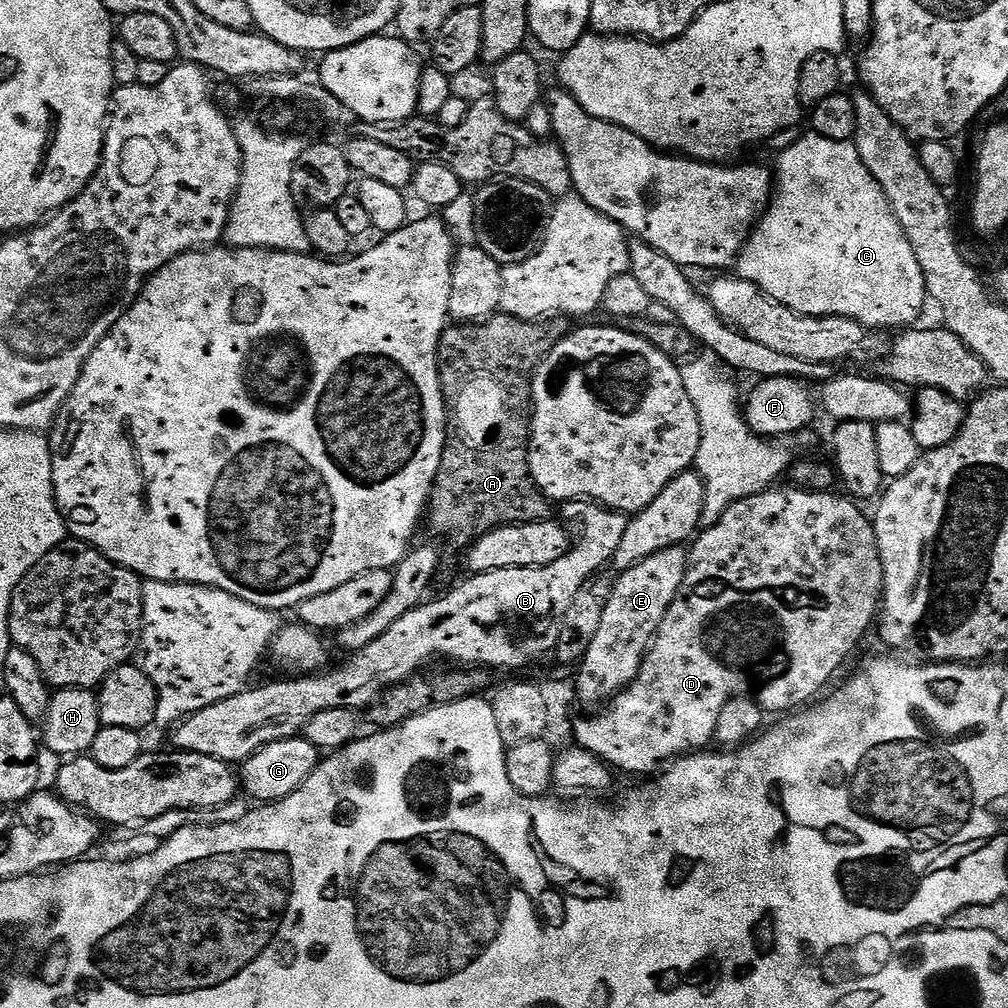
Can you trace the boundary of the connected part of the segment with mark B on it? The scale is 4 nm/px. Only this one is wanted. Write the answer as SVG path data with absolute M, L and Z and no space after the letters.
M569 500L561 508L564 509L558 513L559 519L565 525L571 526L574 532L576 527L577 536L575 532L574 543L566 554L562 554L562 558L558 558L558 562L550 562L550 566L541 568L507 568L469 575L469 580L462 581L445 596L440 596L437 600L429 599L414 610L402 614L402 618L398 618L398 622L394 622L394 626L390 626L386 634L374 638L370 646L351 653L344 658L348 660L342 661L337 668L329 667L319 674L280 678L284 680L278 681L277 684L264 684L261 688L249 687L237 696L226 698L214 706L206 706L206 710L198 710L193 716L187 716L175 725L171 733L172 740L176 743L173 745L181 752L206 754L227 764L239 766L246 758L262 750L262 746L301 735L304 727L320 711L339 708L360 710L371 705L384 689L417 675L425 667L423 664L435 656L441 656L442 659L448 660L444 662L451 662L456 666L480 665L493 670L492 668L524 668L531 660L536 660L547 652L549 655L555 649L559 624L569 609L570 602L574 600L578 590L582 589L582 584L601 571L599 568L612 564L612 555L618 550L622 538L626 535L629 521L625 513L605 508L603 504L594 500Z

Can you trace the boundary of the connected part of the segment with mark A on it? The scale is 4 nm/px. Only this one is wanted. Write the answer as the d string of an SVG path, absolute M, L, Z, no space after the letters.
M497 314L489 316L483 322L473 322L470 324L453 323L444 329L440 336L440 354L438 363L440 366L440 389L444 392L444 403L448 409L450 421L450 431L444 443L444 453L440 469L436 475L436 481L432 484L432 493L428 496L426 505L426 524L432 527L432 532L436 536L445 536L452 544L457 544L461 550L467 549L476 541L479 536L484 536L496 528L502 528L505 524L530 524L533 520L549 519L550 501L547 496L543 496L540 487L534 482L530 474L528 465L528 442L530 439L530 413L532 410L532 378L536 367L544 361L544 355L554 347L559 340L566 335L565 321L560 318L551 322L533 322L531 320L520 320L517 316L506 316Z

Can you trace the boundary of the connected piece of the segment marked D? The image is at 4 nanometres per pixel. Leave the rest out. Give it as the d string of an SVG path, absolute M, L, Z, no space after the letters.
M773 486L767 492L759 492L750 498L742 498L738 502L734 502L726 510L726 514L722 514L722 518L718 518L718 522L714 526L703 529L695 537L688 554L689 565L686 578L682 582L670 610L666 610L666 618L660 623L660 629L656 632L648 651L644 653L644 661L640 663L636 679L623 692L618 692L612 697L610 706L597 711L600 712L597 716L592 716L589 720L577 719L575 721L575 743L603 760L617 773L619 771L637 772L640 776L646 775L647 772L656 774L669 762L679 757L707 749L713 743L716 735L718 714L722 714L722 706L726 706L726 702L735 700L737 696L754 694L756 703L768 714L772 714L772 712L788 714L807 705L813 699L811 696L843 666L844 659L851 654L852 647L867 634L868 627L871 624L873 627L878 616L878 609L882 604L884 591L882 558L876 545L876 530L873 521L869 517L867 520L863 510L860 509L863 507L859 503L853 502L847 495L835 496L835 491L832 490L813 492L799 486L780 487Z

